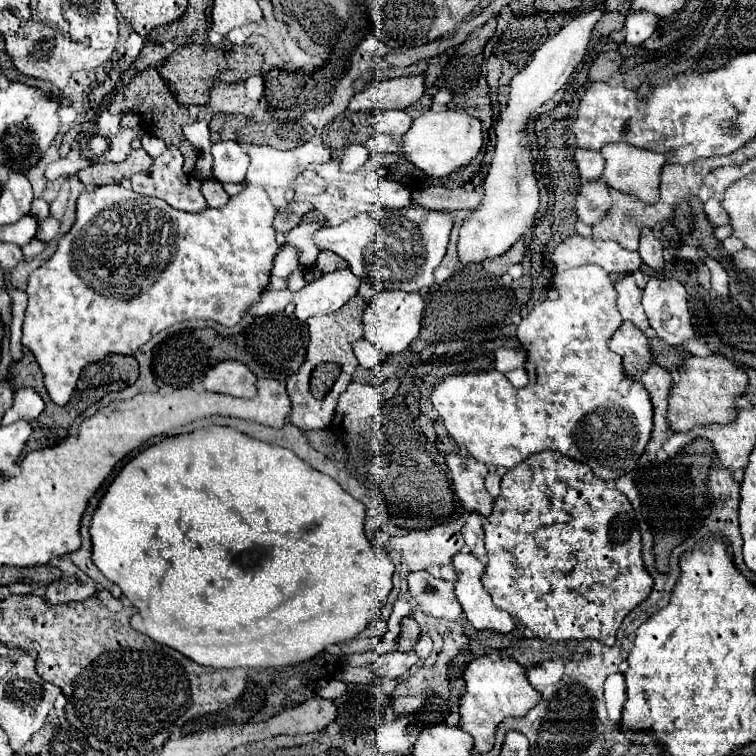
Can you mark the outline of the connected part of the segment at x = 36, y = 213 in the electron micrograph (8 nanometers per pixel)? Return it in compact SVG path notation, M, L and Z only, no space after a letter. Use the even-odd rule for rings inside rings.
M42 198L34 199L30 214L39 221L43 221L50 216L50 205Z

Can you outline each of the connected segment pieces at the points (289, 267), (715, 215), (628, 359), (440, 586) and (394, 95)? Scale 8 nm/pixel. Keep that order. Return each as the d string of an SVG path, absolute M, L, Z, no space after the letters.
M289 244L281 246L279 252L277 252L277 256L275 256L275 264L273 264L271 274L287 280L297 268L299 268L299 262L297 262L297 252L295 252L295 248L291 248Z
M715 196L709 198L709 200L703 204L703 208L705 208L705 214L707 214L707 218L709 218L711 224L715 224L715 226L729 224L727 210L721 208L721 200L719 200L719 198L715 198Z
M623 322L623 326L611 338L609 348L623 358L623 364L633 366L635 370L643 372L653 364L653 354L647 336L631 322Z
M411 572L409 580L409 596L415 604L421 606L425 614L443 620L457 620L461 616L461 604L455 598L453 582L433 578L429 572Z
M407 76L407 78L391 78L377 84L365 86L359 94L351 98L353 112L365 110L405 110L419 102L423 96L423 76Z

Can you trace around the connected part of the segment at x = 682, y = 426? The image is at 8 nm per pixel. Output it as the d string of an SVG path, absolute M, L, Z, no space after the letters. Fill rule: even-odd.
M713 354L707 358L691 356L679 368L679 382L673 384L669 396L669 424L675 432L689 432L695 426L729 424L735 418L735 398L747 390L747 374L741 366L727 360L725 356Z

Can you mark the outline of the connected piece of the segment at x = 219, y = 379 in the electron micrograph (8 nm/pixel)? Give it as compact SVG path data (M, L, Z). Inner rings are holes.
M223 360L215 364L203 378L205 390L239 396L239 398L255 396L257 392L255 382L257 382L257 376L245 364L235 360Z

